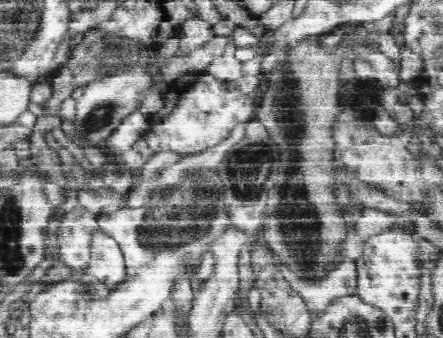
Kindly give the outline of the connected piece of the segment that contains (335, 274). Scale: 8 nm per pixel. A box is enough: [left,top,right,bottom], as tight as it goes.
[279,255,358,315]

